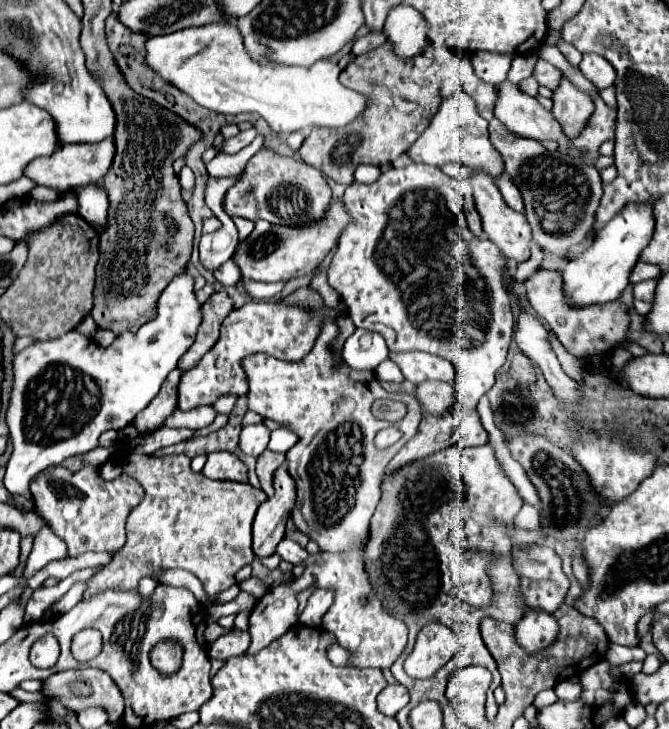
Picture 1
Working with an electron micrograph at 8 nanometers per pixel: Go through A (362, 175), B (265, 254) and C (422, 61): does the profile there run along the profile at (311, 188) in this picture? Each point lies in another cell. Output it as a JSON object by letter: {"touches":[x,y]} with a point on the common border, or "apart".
{"A":"apart","B":{"touches":[295,226]},"C":{"touches":[312,166]}}

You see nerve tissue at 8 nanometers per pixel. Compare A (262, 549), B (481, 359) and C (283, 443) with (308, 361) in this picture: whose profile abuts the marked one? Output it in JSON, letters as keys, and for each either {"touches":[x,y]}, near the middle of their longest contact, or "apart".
{"A":{"touches":[295,487]},"B":{"touches":[406,443]},"C":{"touches":[295,435]}}

